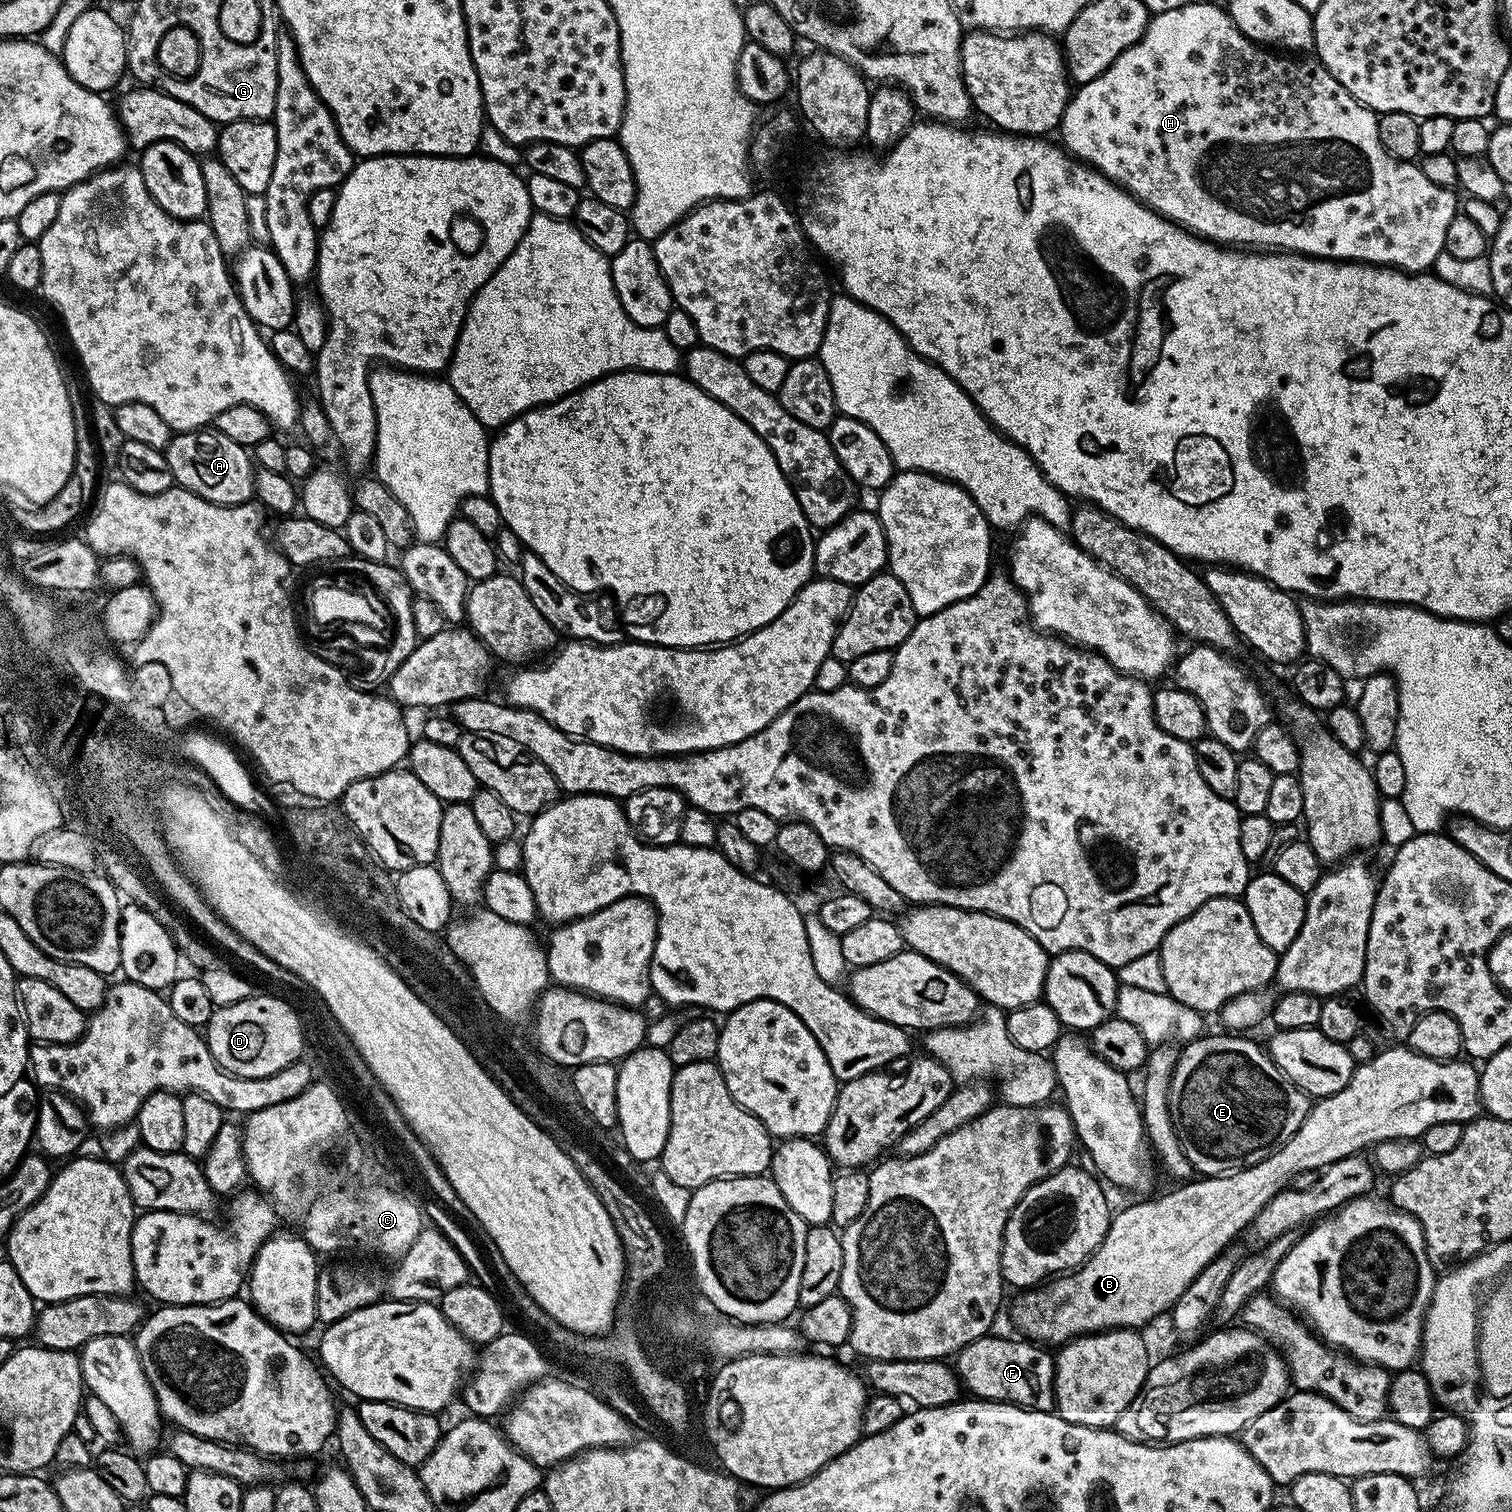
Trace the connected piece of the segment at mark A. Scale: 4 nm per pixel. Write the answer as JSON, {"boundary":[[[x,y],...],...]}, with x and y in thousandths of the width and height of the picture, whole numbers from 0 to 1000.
{"boundary":[[[142,282],[130,283],[128,286],[117,286],[108,297],[112,306],[112,313],[118,322],[126,324],[142,333],[163,333],[169,327],[169,313],[165,297],[152,292]]]}

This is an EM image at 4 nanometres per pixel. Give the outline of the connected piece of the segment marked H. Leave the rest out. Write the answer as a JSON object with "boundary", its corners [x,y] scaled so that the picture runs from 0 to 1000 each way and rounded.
{"boundary":[[[793,1],[791,3],[783,4],[782,6],[766,9],[760,13],[759,19],[757,20],[757,24],[752,29],[747,30],[747,33],[745,33],[741,36],[731,48],[726,49],[726,52],[714,56],[708,62],[706,69],[704,73],[704,77],[701,79],[700,90],[704,92],[702,93],[703,97],[712,106],[719,108],[721,111],[724,111],[725,113],[728,114],[733,119],[737,119],[744,127],[747,127],[751,132],[753,132],[759,138],[762,138],[767,143],[769,143],[771,146],[774,146],[775,147],[780,149],[781,151],[788,154],[789,156],[801,159],[803,161],[808,163],[825,163],[828,165],[858,167],[859,169],[866,169],[871,172],[893,172],[896,175],[909,175],[916,177],[925,177],[926,179],[932,181],[944,181],[949,175],[951,168],[954,167],[955,161],[956,160],[956,152],[958,151],[960,145],[964,142],[964,132],[963,135],[964,128],[960,124],[949,122],[948,120],[946,120],[942,115],[938,113],[937,109],[935,106],[923,106],[919,102],[917,102],[917,99],[911,91],[911,79],[909,78],[907,73],[903,69],[899,69],[896,66],[885,54],[885,52],[882,52],[882,49],[880,49],[874,44],[872,40],[870,38],[862,39],[865,38],[858,38],[854,36],[847,36],[846,34],[839,33],[838,31],[831,29],[831,27],[824,25],[824,22],[821,22],[819,20],[819,17],[816,17],[816,15],[813,12],[812,7],[808,3],[806,5],[804,3]]]}

